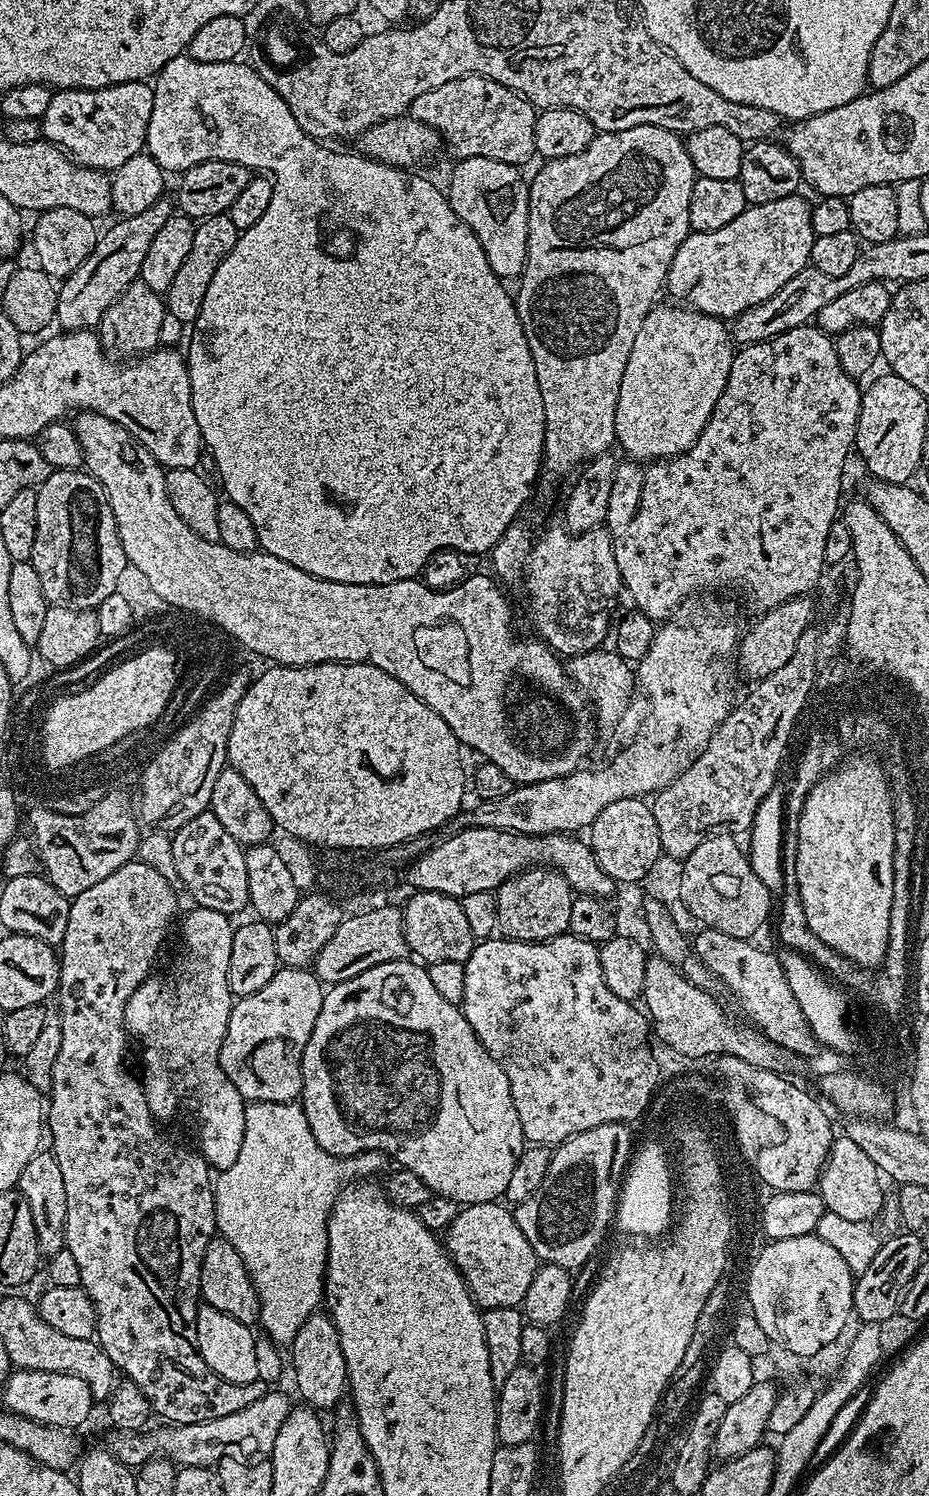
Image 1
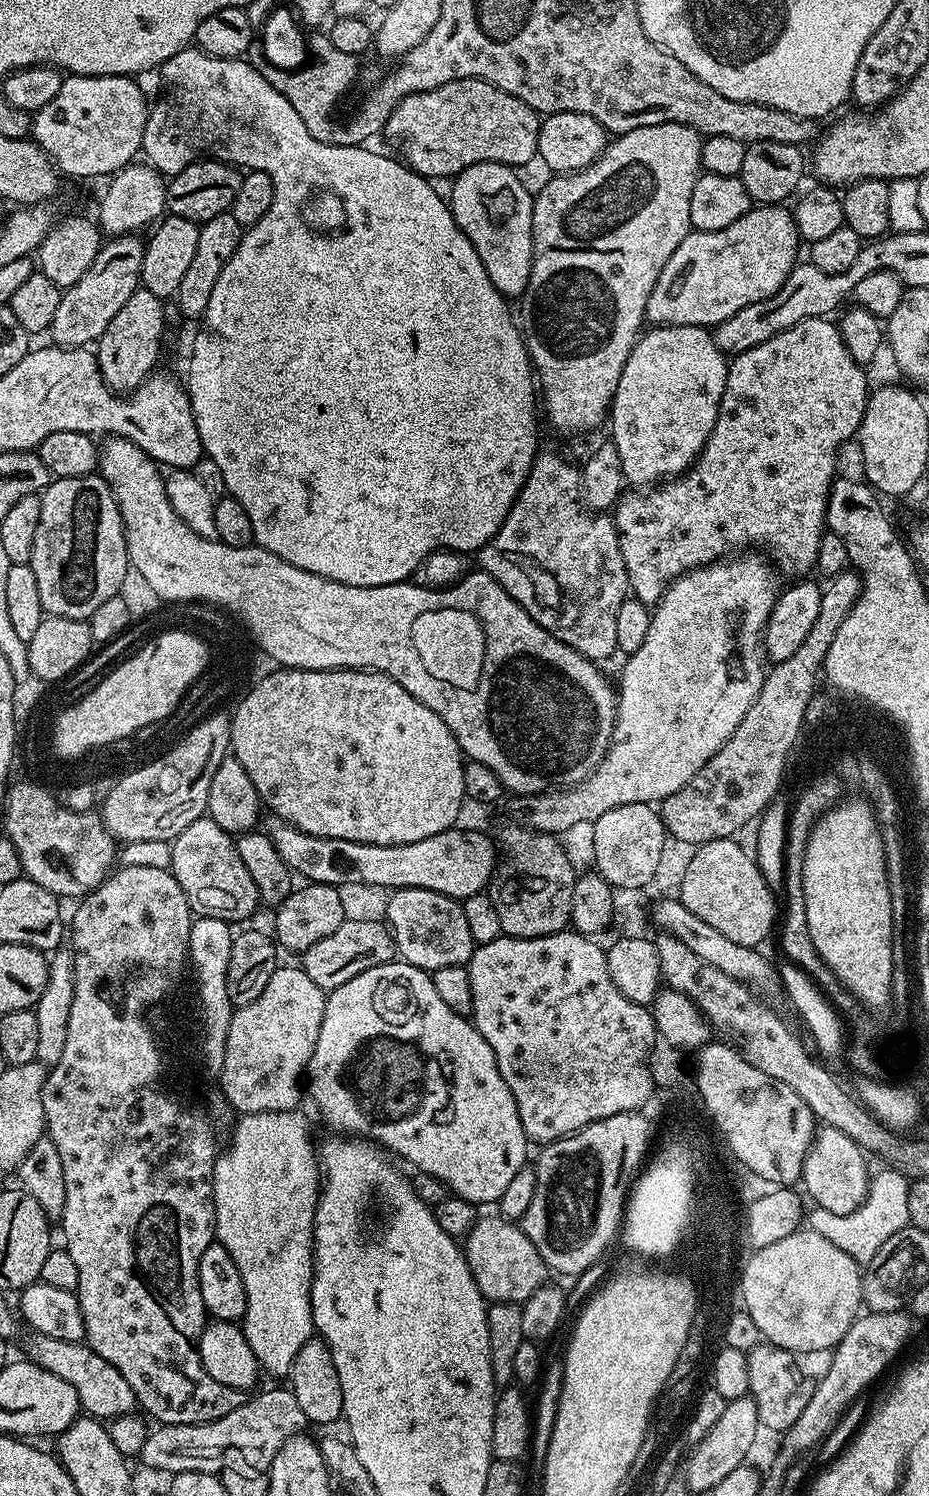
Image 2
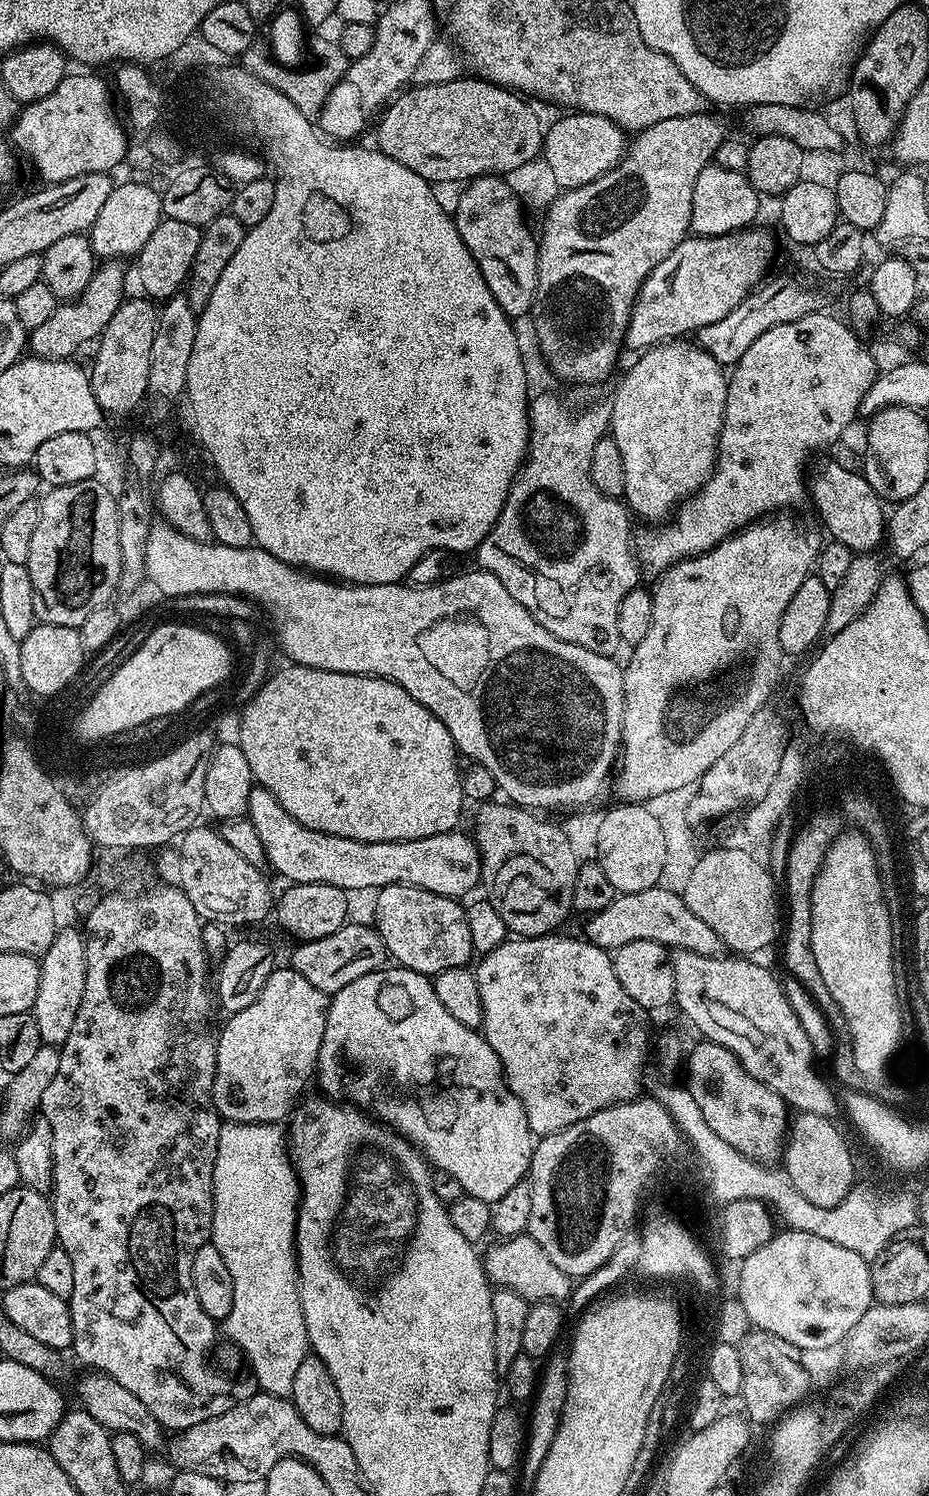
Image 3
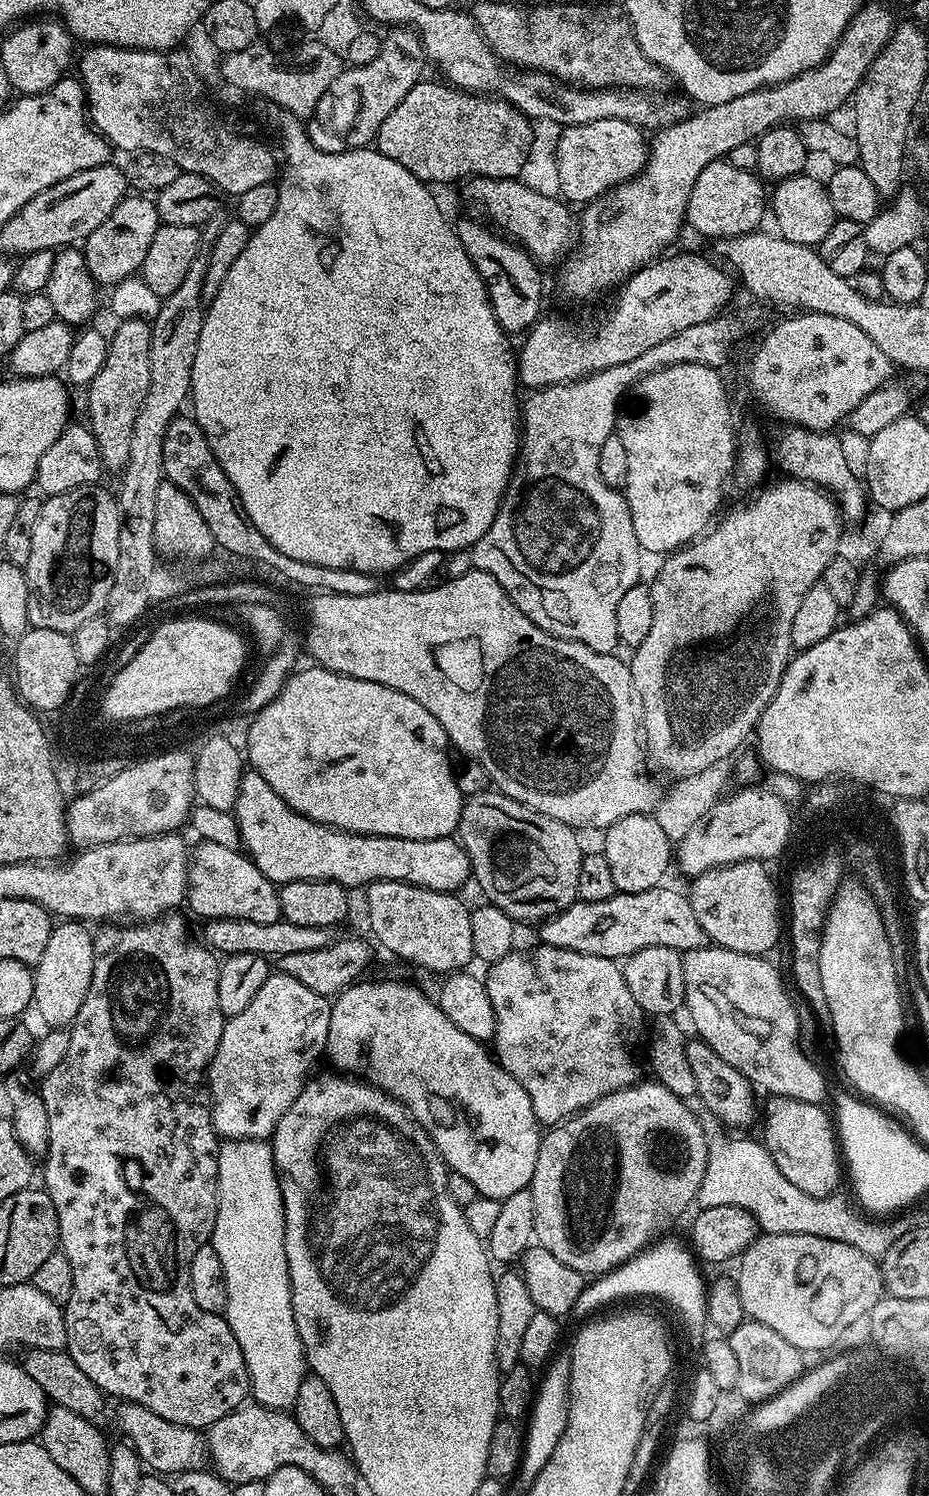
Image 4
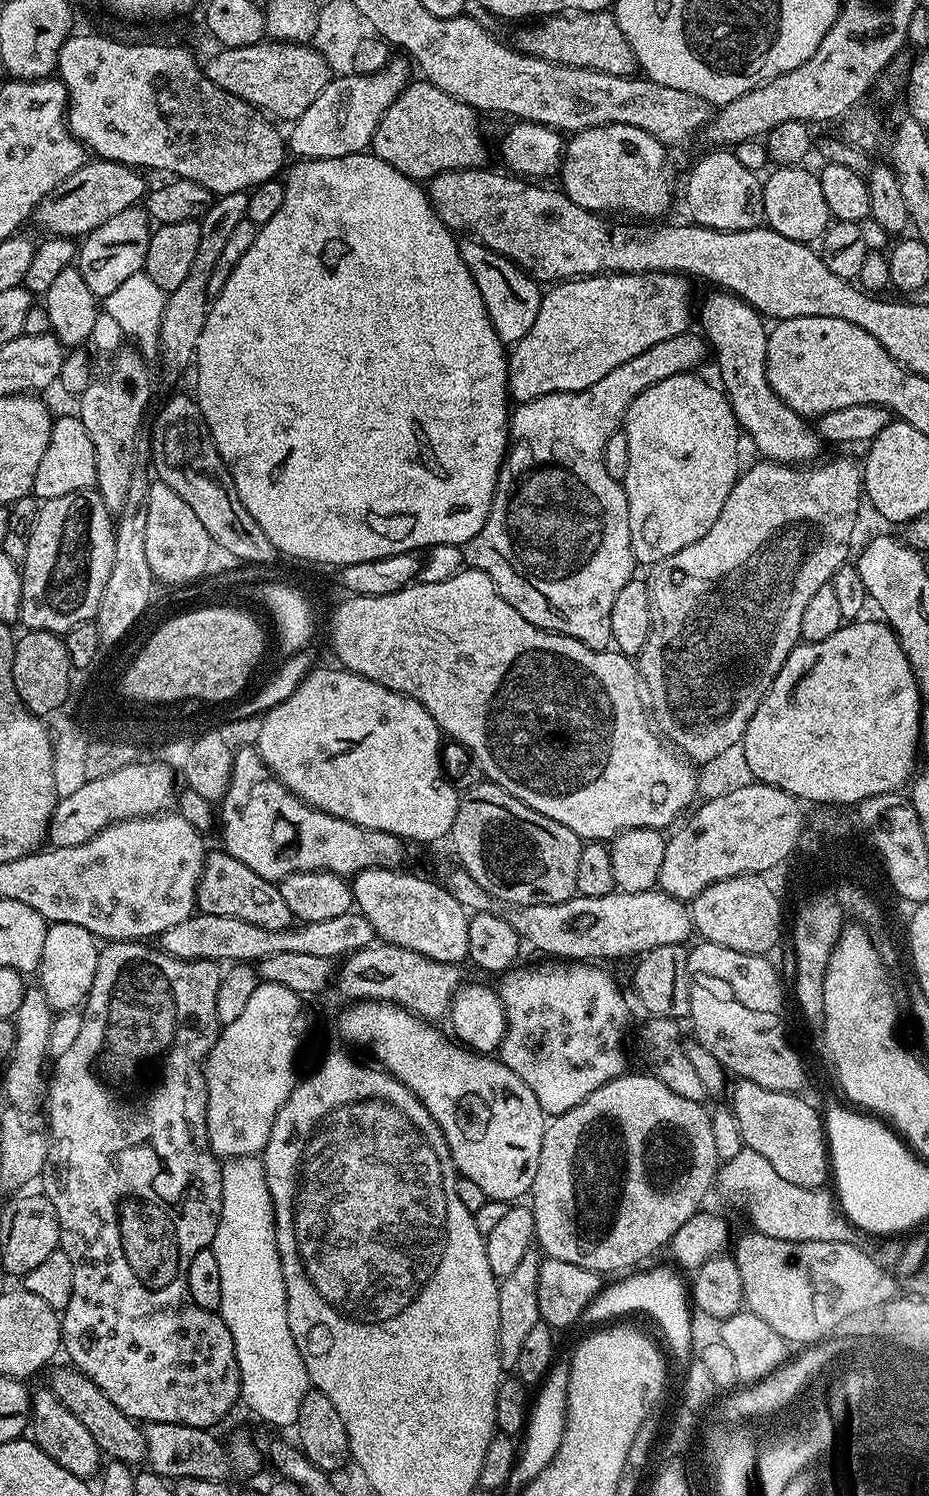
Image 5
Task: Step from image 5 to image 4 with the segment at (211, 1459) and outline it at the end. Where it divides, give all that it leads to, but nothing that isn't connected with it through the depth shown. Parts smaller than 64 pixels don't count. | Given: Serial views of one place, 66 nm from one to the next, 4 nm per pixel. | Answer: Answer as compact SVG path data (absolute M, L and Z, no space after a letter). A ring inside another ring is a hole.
M127 1402L119 1406L120 1417L117 1418L116 1424L124 1431L123 1439L136 1449L140 1463L145 1469L156 1474L199 1472L209 1463L208 1441L197 1429L166 1422L166 1418L158 1418L154 1410L146 1410L146 1406Z

